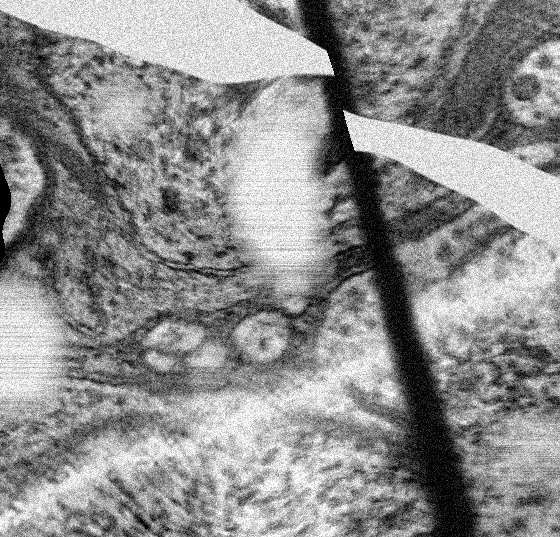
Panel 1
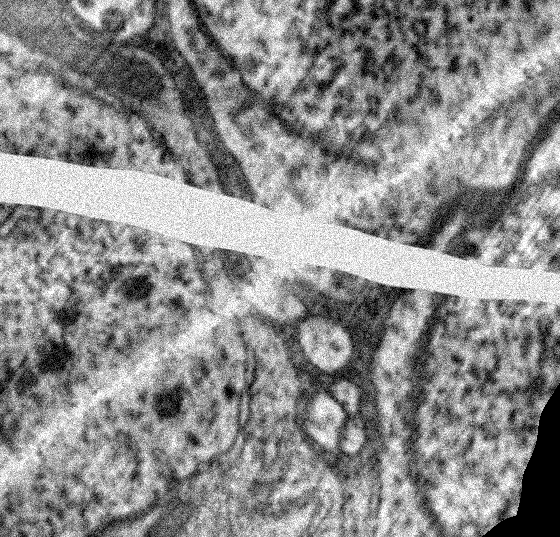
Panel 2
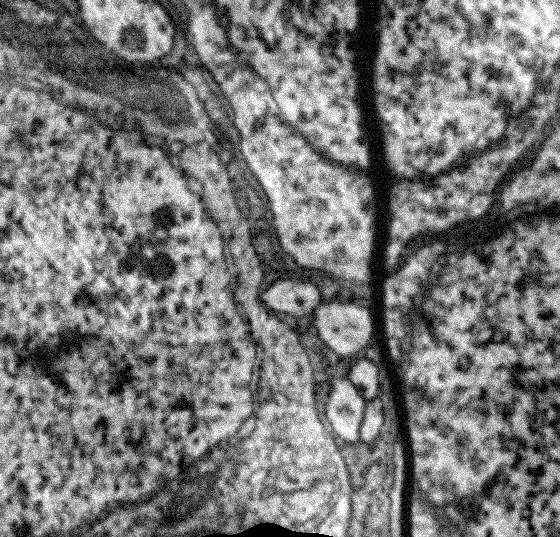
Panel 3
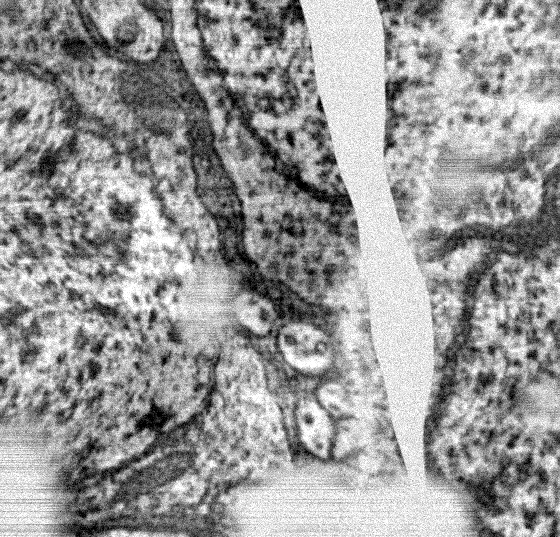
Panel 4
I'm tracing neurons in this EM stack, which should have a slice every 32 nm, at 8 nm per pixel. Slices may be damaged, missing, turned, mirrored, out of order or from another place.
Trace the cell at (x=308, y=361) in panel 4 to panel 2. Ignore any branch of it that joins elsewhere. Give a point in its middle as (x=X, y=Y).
(x=326, y=345)

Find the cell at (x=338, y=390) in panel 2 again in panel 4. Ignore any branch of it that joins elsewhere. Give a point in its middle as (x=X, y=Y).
(x=333, y=398)

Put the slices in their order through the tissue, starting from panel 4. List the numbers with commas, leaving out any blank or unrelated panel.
4, 3, 1, 2

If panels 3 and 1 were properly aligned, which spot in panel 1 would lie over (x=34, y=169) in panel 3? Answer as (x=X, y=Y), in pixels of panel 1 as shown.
(x=369, y=15)

